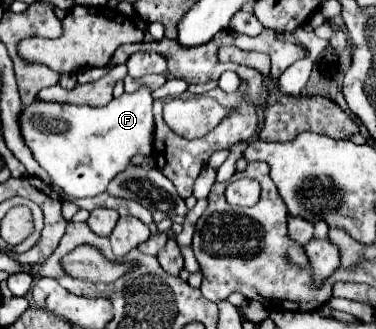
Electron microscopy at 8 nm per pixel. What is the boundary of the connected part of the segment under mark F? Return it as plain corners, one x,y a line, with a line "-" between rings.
139,88
133,94
113,98
103,108
33,102
21,114
21,130
35,160
49,172
51,180
75,198
97,196
121,174
133,156
153,152
151,90

